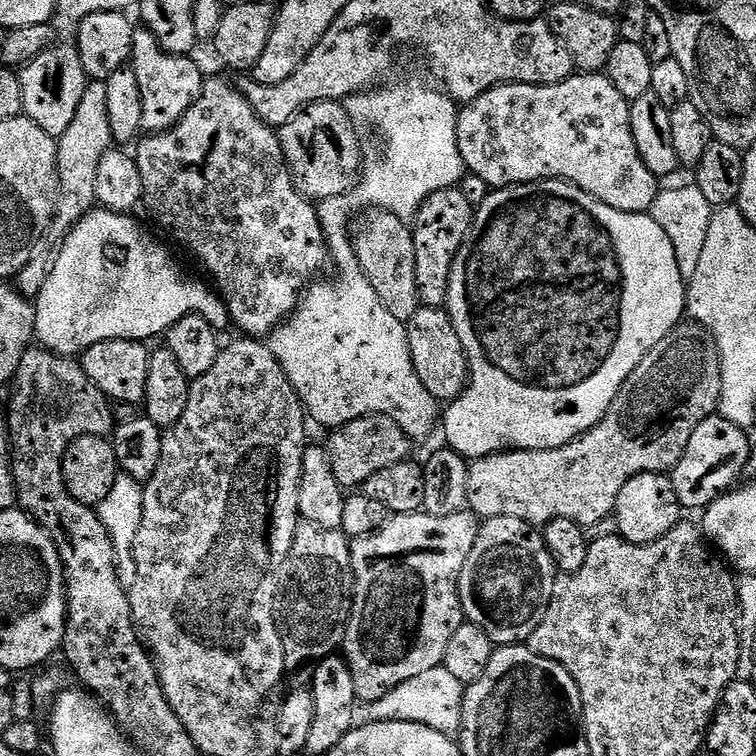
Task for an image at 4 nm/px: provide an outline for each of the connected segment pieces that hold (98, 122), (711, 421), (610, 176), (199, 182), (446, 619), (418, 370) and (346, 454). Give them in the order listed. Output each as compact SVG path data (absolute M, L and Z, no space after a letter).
M93 79L82 94L82 102L78 102L78 110L66 134L62 134L56 142L56 165L58 166L58 186L60 197L56 203L56 213L44 236L39 237L36 248L30 254L30 262L22 266L22 270L14 278L14 287L23 296L35 298L42 290L46 278L56 261L56 254L68 232L81 220L87 212L97 207L96 183L98 179L98 162L102 162L102 154L113 151L109 111L106 108L107 86L103 79Z
M718 414L707 416L700 423L698 430L691 435L682 458L670 473L674 492L683 509L710 507L739 481L736 479L744 476L744 467L753 448L748 435L745 429L734 426L734 422L726 422L726 418Z
M599 72L587 74L574 74L568 80L557 84L499 84L482 93L478 98L467 101L458 112L458 150L464 159L465 169L472 172L489 189L510 188L513 184L532 184L535 180L564 180L568 184L578 186L584 192L591 194L595 200L601 200L606 206L623 212L647 213L658 193L658 177L646 170L646 164L634 146L634 134L630 126L631 103L618 90L614 90L614 82L608 80L607 75Z
M208 78L205 79L202 94L198 94L198 98L192 103L183 119L179 120L170 130L145 135L135 145L134 155L138 162L138 170L142 174L143 207L145 209L148 207L149 214L208 271L207 279L216 295L224 301L229 321L233 325L237 324L244 331L241 333L245 337L267 338L271 336L273 330L283 324L298 307L301 296L313 283L314 278L321 275L319 272L323 270L324 263L329 263L330 260L328 240L324 237L324 231L320 225L320 213L317 205L313 201L307 200L294 186L288 163L282 154L279 135L273 129L266 127L258 118L258 114L254 114L250 102L246 102L244 95L237 91L235 83L227 84L224 80Z
M465 510L445 517L432 517L425 511L411 512L405 516L393 515L384 527L372 536L353 539L352 545L352 615L348 617L348 630L344 635L342 655L354 674L354 690L357 701L371 702L390 694L394 686L412 677L416 660L416 647L420 644L420 632L412 628L415 604L432 604L440 615L439 647L446 648L450 638L465 623L464 611L460 605L460 575L466 558L480 533L481 521L471 510Z
M422 306L406 322L407 340L415 373L439 403L448 404L464 392L468 382L468 360L453 322L445 309Z
M363 416L349 424L335 429L326 443L326 451L330 458L330 470L334 470L334 478L338 478L341 486L356 484L362 486L366 478L378 474L378 470L386 470L386 466L397 464L413 455L413 441L394 422L385 416Z

